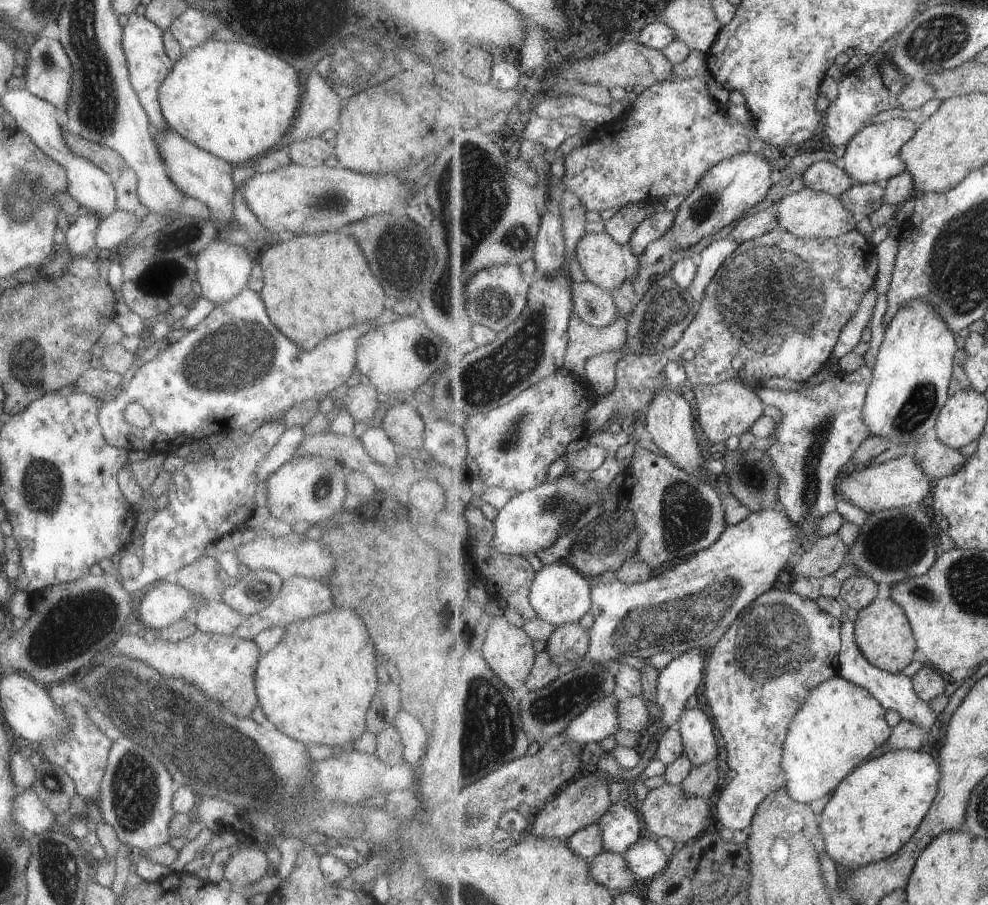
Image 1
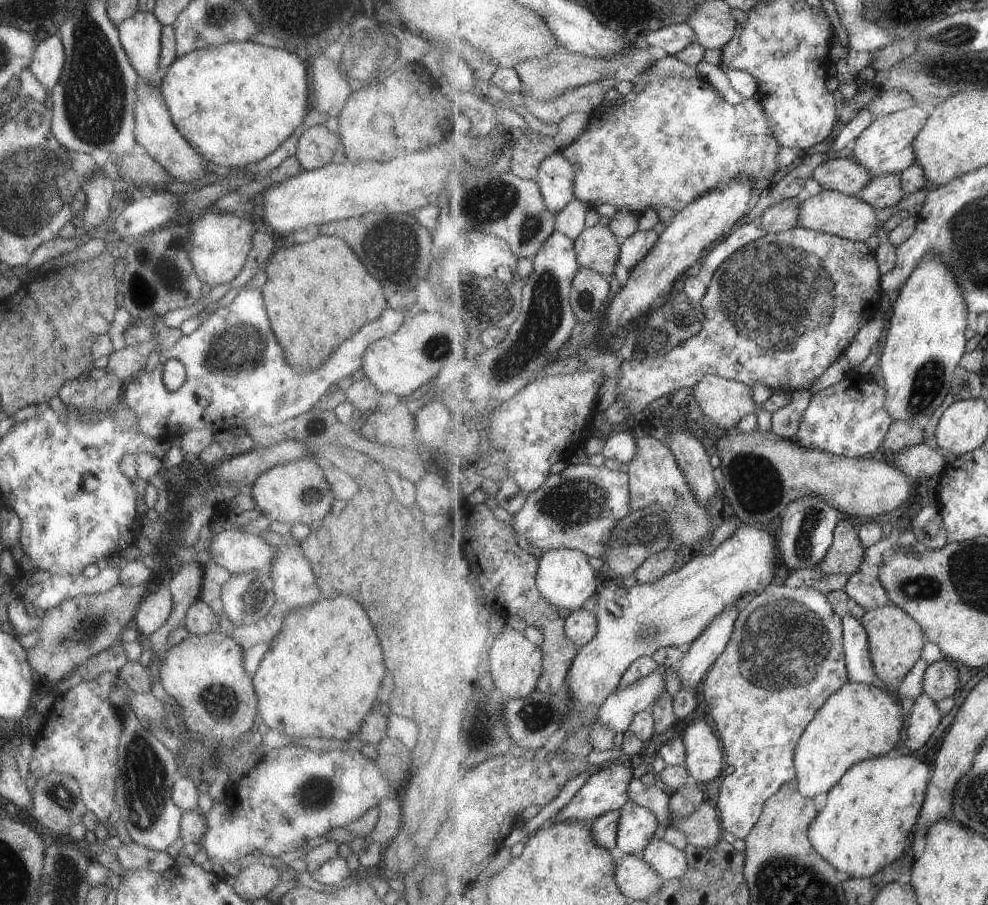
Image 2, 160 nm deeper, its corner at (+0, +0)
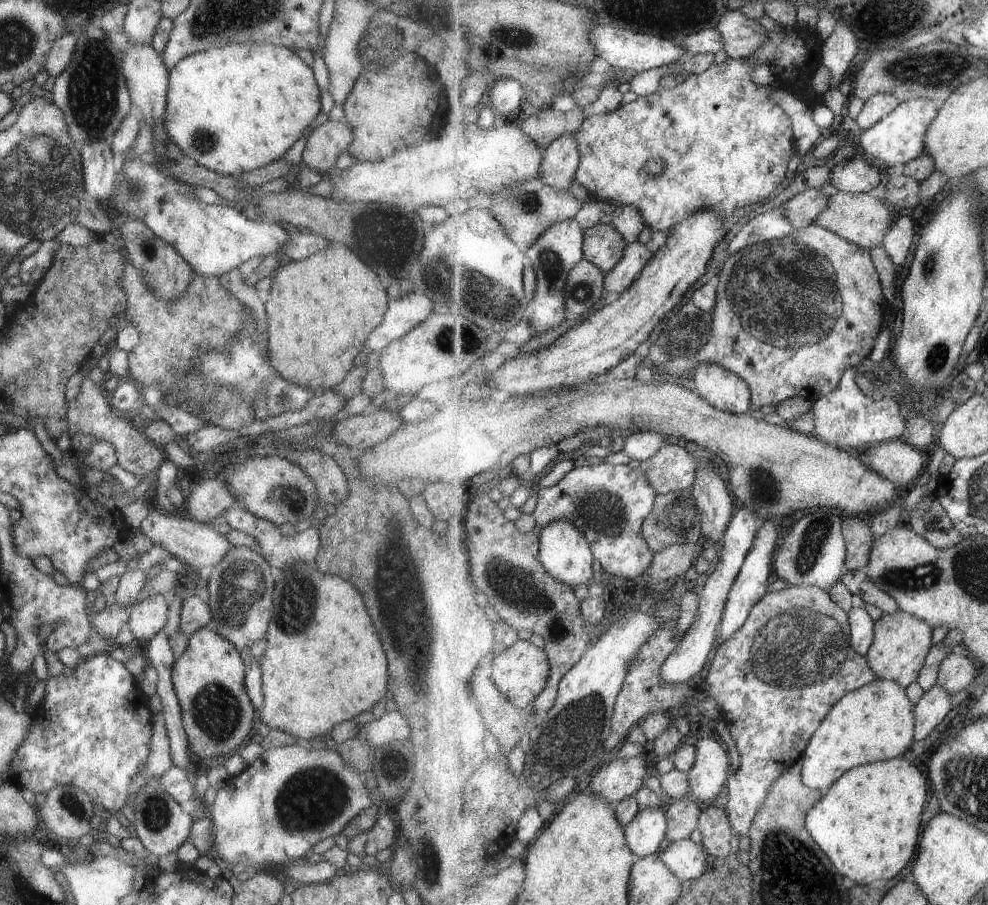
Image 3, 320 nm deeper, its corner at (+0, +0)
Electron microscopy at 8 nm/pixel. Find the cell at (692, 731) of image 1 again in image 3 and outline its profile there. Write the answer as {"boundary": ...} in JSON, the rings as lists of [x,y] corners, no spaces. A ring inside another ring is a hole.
{"boundary":[[[701,738],[696,744],[697,760],[688,771],[690,795],[700,801],[702,807],[709,806],[719,798],[727,785],[730,756],[715,738]]]}

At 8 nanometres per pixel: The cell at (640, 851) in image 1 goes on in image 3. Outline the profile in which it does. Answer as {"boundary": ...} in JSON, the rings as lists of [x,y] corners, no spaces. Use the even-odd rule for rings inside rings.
{"boundary":[[[691,839],[669,843],[661,856],[681,881],[701,878],[709,868],[707,856],[710,855],[702,843],[697,844]]]}

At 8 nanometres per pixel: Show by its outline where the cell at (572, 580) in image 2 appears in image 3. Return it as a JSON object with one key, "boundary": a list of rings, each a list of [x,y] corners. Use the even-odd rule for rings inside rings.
{"boundary":[[[557,520],[553,524],[545,527],[539,534],[540,536],[540,556],[545,570],[561,580],[563,584],[571,586],[571,588],[577,588],[577,586],[589,586],[593,578],[593,564],[595,564],[595,558],[592,550],[592,546],[587,540],[587,536],[571,522],[571,520]]]}

